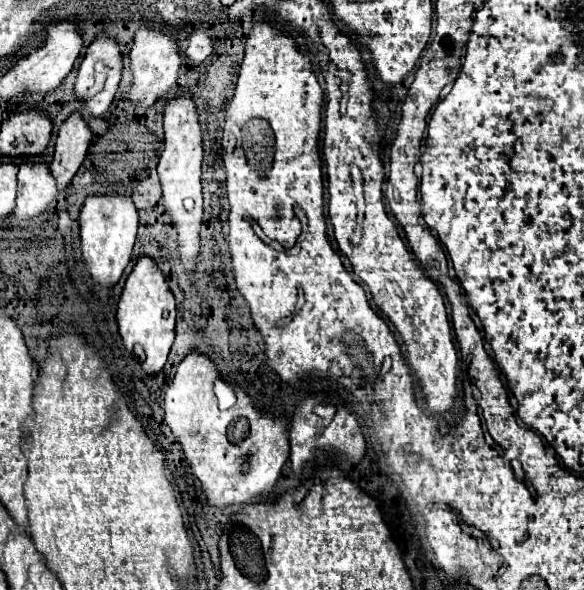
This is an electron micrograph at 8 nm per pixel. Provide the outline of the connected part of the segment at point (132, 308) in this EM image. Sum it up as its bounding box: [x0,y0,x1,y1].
[117,256,175,374]

